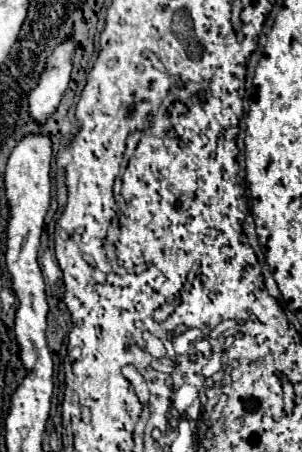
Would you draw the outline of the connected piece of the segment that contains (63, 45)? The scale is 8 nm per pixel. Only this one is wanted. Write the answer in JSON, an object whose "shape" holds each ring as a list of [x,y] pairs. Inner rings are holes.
{"shape":[[[67,36],[47,56],[47,62],[39,76],[37,86],[29,90],[27,94],[29,116],[37,124],[45,124],[47,118],[59,108],[61,96],[67,90],[67,84],[71,80],[73,56],[75,56],[75,40],[73,36]]]}

